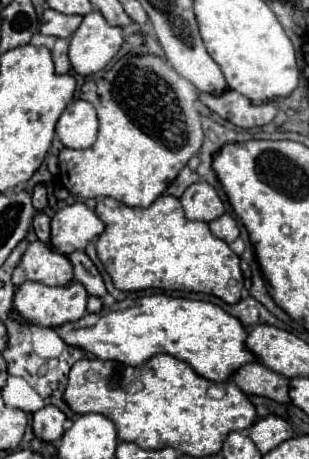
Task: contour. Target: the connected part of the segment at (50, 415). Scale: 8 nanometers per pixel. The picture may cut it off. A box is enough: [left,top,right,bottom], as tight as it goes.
[32,406,66,442]

